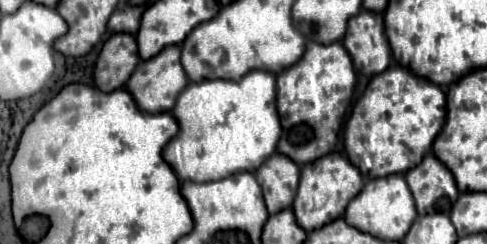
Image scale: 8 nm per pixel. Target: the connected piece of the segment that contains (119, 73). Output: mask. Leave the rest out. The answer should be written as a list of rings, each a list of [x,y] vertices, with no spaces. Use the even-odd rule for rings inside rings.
[[[129,33],[111,35],[95,63],[95,85],[101,91],[121,89],[139,63],[135,37]]]

